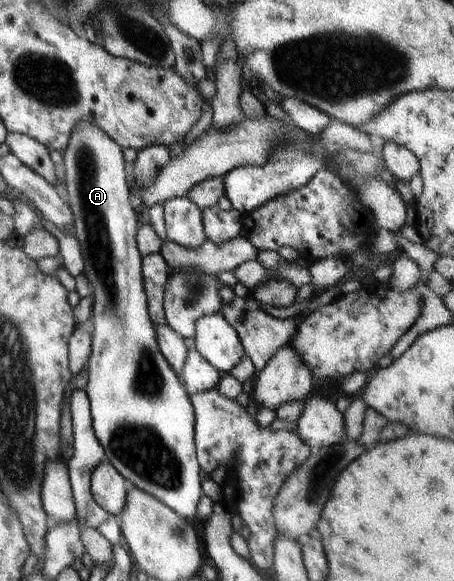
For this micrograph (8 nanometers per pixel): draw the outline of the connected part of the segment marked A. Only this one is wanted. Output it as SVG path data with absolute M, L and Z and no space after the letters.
M84 121L74 127L63 154L65 177L62 181L66 184L69 206L74 214L73 235L80 242L85 263L83 274L94 288L91 315L94 333L85 390L94 435L102 445L106 459L124 479L132 481L136 487L156 497L172 511L192 521L203 494L199 476L201 467L195 450L195 415L183 382L160 353L155 327L148 317L141 270L143 257L140 257L136 239L140 223L130 206L131 190L126 179L123 148L100 127Z

